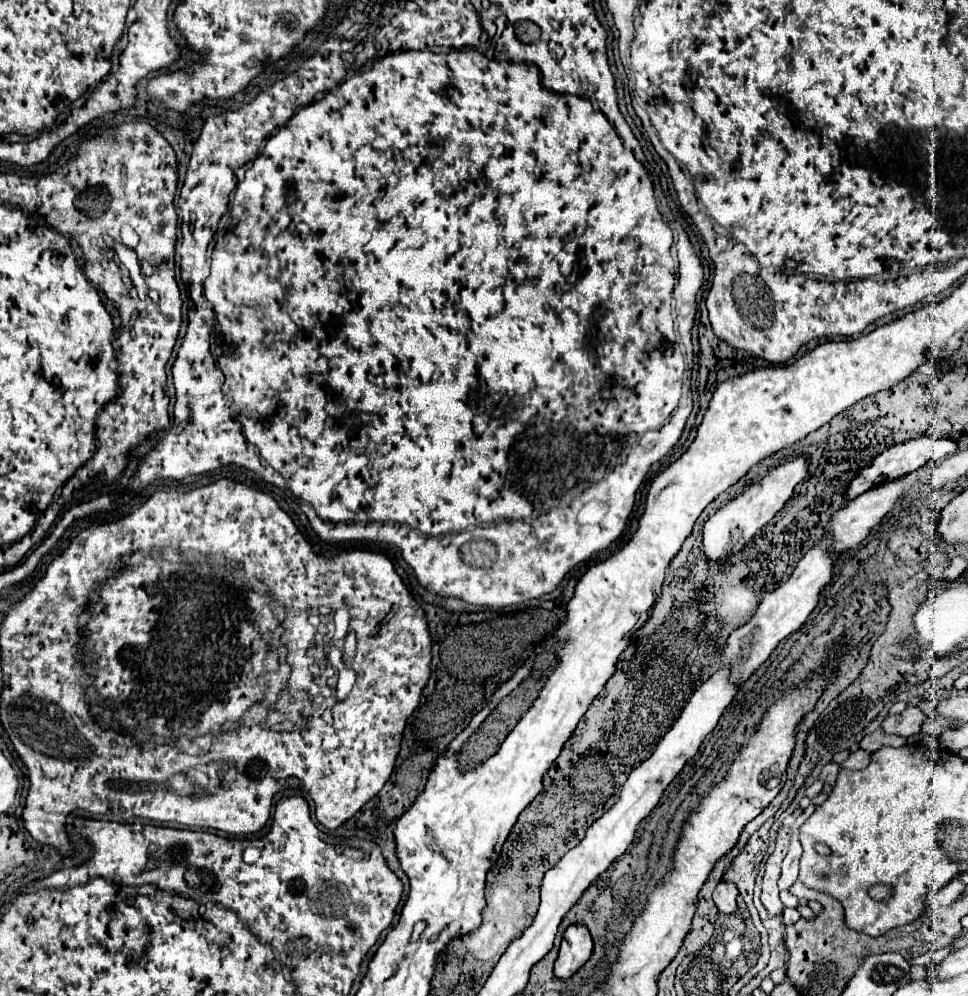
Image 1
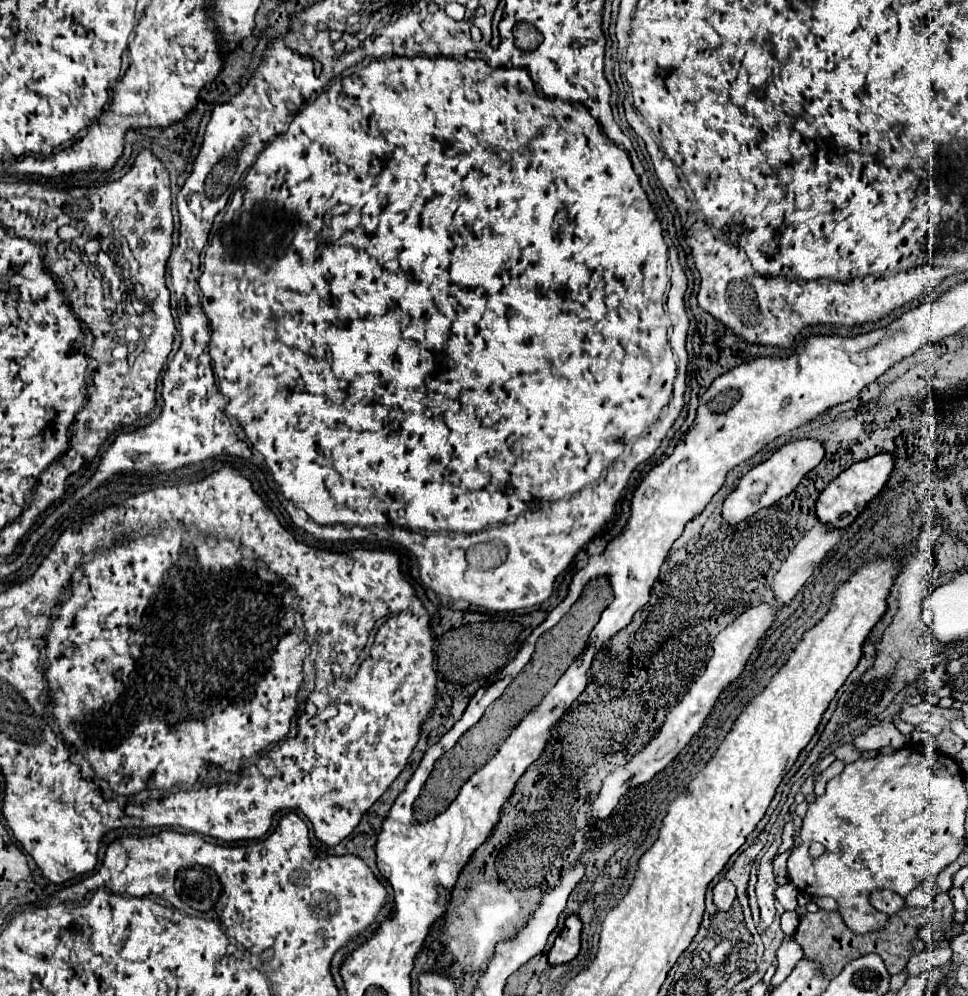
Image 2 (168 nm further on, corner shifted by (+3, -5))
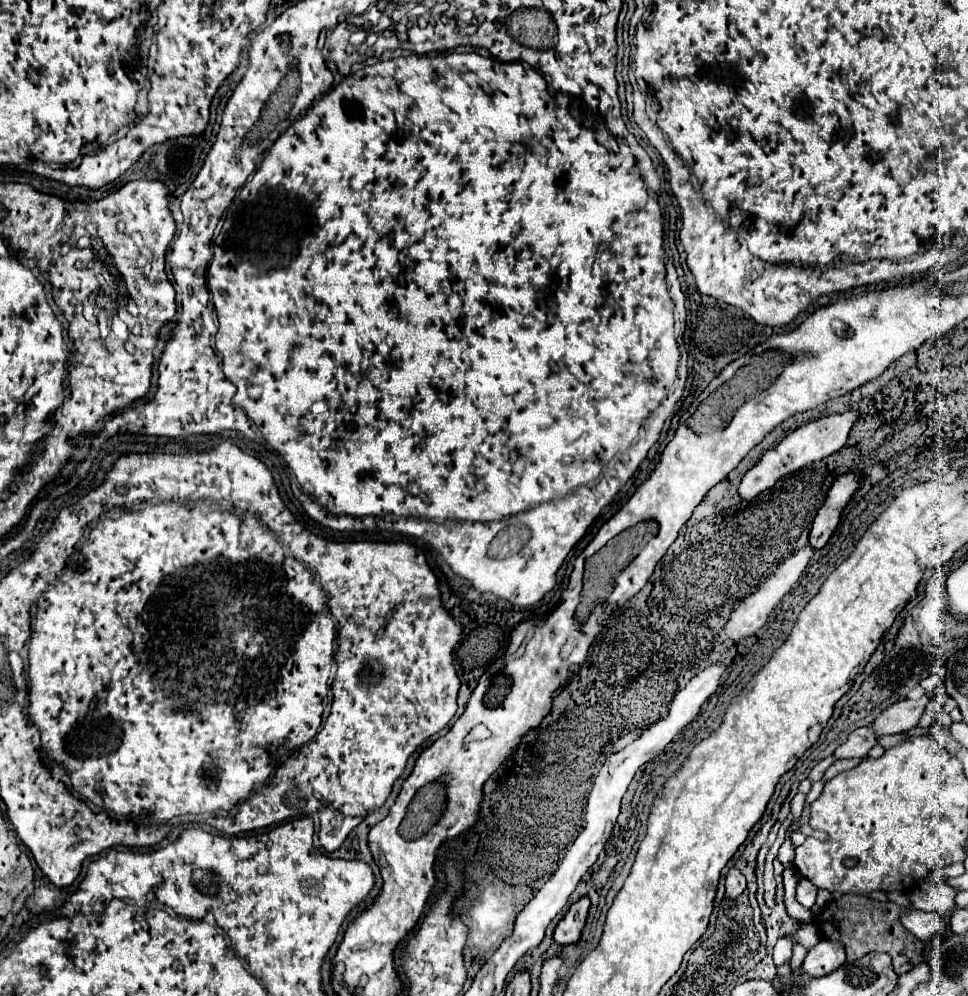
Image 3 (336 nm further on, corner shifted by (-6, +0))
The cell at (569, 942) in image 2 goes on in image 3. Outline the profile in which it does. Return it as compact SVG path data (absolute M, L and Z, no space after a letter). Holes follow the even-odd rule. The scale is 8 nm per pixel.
M581 898L569 908L565 918L555 928L555 942L557 944L567 946L567 944L579 942L581 932L585 928L585 920L587 920L587 910L589 910L589 898Z

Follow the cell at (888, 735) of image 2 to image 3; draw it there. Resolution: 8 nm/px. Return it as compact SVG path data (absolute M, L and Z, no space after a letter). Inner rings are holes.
M871 726L857 728L849 734L849 740L835 750L835 756L837 758L855 758L855 756L863 758L869 754L869 750L873 746L877 746L877 736L875 736L873 728Z

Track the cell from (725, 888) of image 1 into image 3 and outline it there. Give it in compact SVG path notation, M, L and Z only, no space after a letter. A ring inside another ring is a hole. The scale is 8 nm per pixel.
M731 868L731 870L727 872L725 894L727 894L729 898L737 898L743 890L745 890L745 876L743 876L737 868Z

